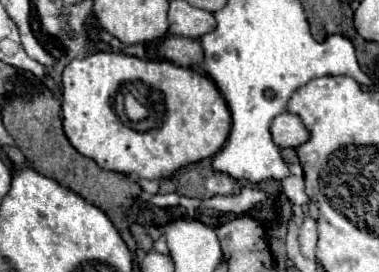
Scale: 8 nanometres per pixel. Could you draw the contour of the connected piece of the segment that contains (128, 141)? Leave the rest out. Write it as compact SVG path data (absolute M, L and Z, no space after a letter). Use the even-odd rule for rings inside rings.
M96 52L90 54L82 60L72 60L64 72L62 72L62 124L64 124L64 134L70 140L70 144L82 154L92 158L100 168L112 170L112 172L122 172L128 176L144 178L144 180L160 180L160 178L170 178L178 168L200 162L208 156L214 156L226 142L228 132L230 132L230 110L220 96L218 88L214 82L204 76L194 72L192 68L182 68L172 62L152 62L152 60L140 60L134 56L126 56L120 52ZM142 80L144 84L158 88L164 94L166 102L166 114L162 126L148 130L148 132L138 132L128 126L124 126L118 116L112 110L112 98L120 84L124 82L134 82Z

